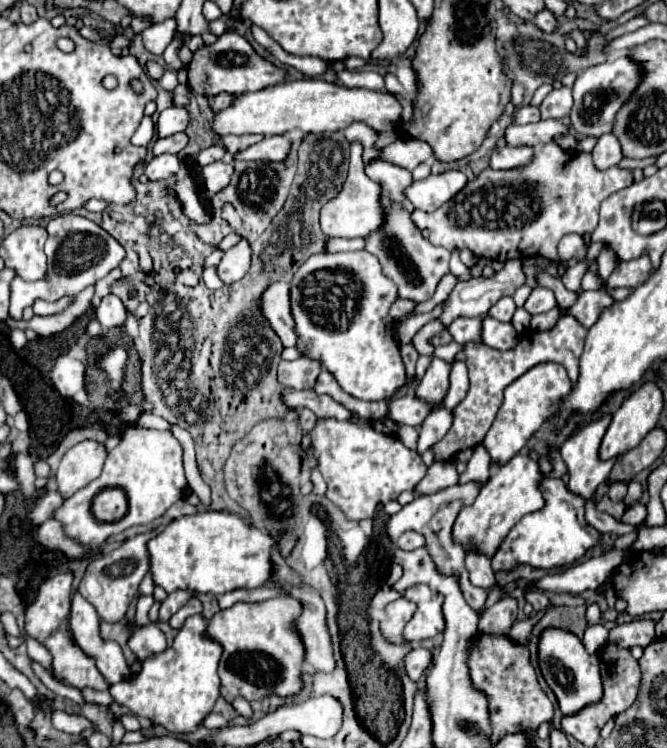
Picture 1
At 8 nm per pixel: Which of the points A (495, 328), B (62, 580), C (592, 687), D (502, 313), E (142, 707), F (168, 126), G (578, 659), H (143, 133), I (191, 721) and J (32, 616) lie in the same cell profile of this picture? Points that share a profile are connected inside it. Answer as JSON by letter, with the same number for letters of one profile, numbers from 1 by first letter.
{"A":1,"B":2,"C":3,"D":4,"E":5,"F":6,"G":3,"H":7,"I":5,"J":2}

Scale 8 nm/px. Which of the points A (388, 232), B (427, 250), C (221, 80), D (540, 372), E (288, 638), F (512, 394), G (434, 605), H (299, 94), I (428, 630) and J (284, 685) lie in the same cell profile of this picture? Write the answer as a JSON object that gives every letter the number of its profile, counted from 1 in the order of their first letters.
{"A":1,"B":1,"C":2,"D":3,"E":4,"F":3,"G":5,"H":6,"I":5,"J":4}

